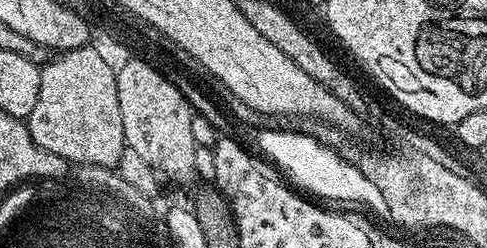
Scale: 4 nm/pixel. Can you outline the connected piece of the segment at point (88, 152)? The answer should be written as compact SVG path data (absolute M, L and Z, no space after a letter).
M85 46L59 53L40 68L38 102L34 102L34 110L26 117L26 123L30 138L34 138L39 148L50 150L50 154L58 154L58 158L67 160L69 165L93 164L103 168L116 168L126 147L122 130L122 110L118 110L116 68L108 65L107 58L92 47Z

